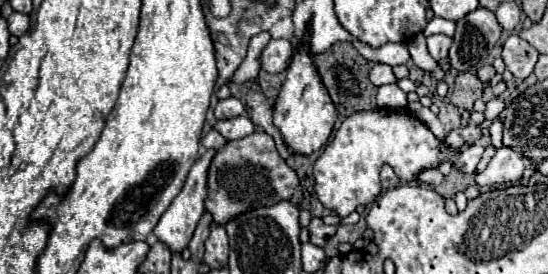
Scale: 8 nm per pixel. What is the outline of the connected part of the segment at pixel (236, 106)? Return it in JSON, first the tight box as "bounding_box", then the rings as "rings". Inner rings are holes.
{"bounding_box":[216,97,246,119],"rings":[[[228,97],[224,101],[218,101],[216,105],[216,119],[232,119],[232,117],[238,117],[246,111],[244,103],[236,97]]]}

